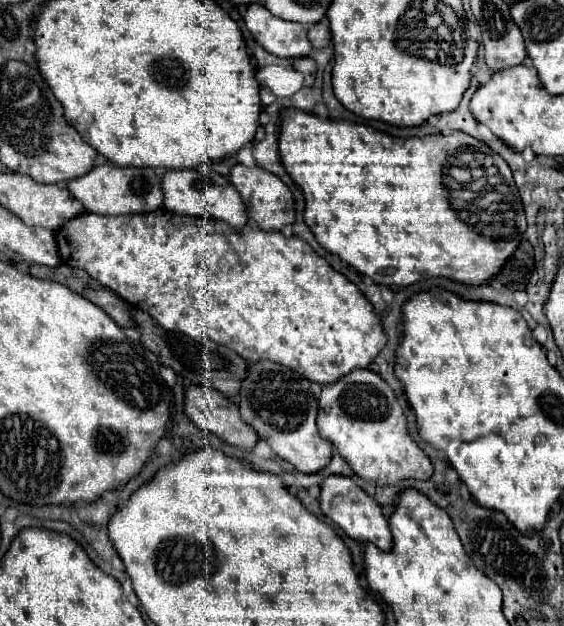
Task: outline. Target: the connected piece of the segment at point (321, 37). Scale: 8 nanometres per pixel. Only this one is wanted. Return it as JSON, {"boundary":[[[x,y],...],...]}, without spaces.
{"boundary":[[[323,18],[323,20],[317,22],[317,24],[311,24],[309,30],[307,30],[307,38],[309,38],[309,42],[313,44],[313,48],[323,48],[323,46],[327,46],[327,44],[329,44],[329,38],[331,38],[329,28],[327,28],[327,18]]]}

